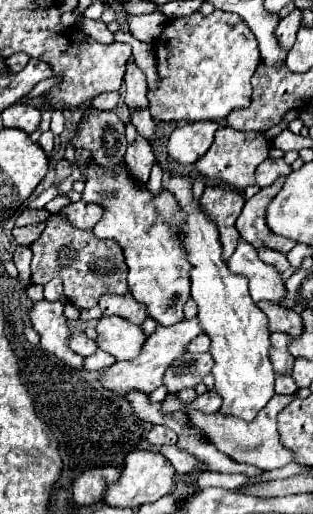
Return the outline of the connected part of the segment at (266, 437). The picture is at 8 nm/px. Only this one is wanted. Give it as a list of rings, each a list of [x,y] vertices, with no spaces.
[[[167,394],[165,400],[161,402],[161,412],[163,414],[175,414],[175,412],[183,412],[189,418],[189,424],[193,424],[197,430],[201,430],[203,438],[209,438],[209,442],[213,442],[217,446],[217,450],[221,450],[225,456],[233,458],[235,462],[245,462],[251,466],[257,466],[259,470],[275,470],[281,468],[289,462],[293,462],[293,454],[289,450],[285,450],[279,442],[279,434],[277,434],[277,414],[293,400],[293,396],[281,396],[275,394],[271,398],[271,402],[261,410],[261,414],[257,414],[257,418],[253,422],[245,422],[241,418],[233,418],[233,416],[225,416],[225,414],[205,414],[197,408],[193,408],[193,404],[183,404],[181,398],[177,394]]]

